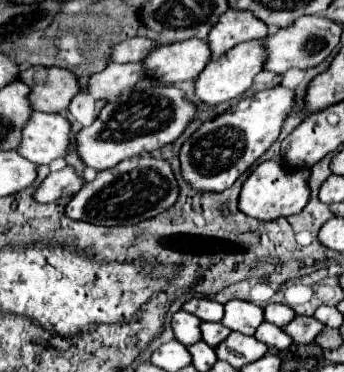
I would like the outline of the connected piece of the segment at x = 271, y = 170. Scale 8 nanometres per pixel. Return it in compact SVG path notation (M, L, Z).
M275 160L263 162L245 180L241 194L239 194L239 210L251 218L265 220L265 222L277 220L281 216L287 218L287 216L299 214L309 198L307 178L309 178L309 168L291 170L291 168L283 168L283 164L275 162Z

